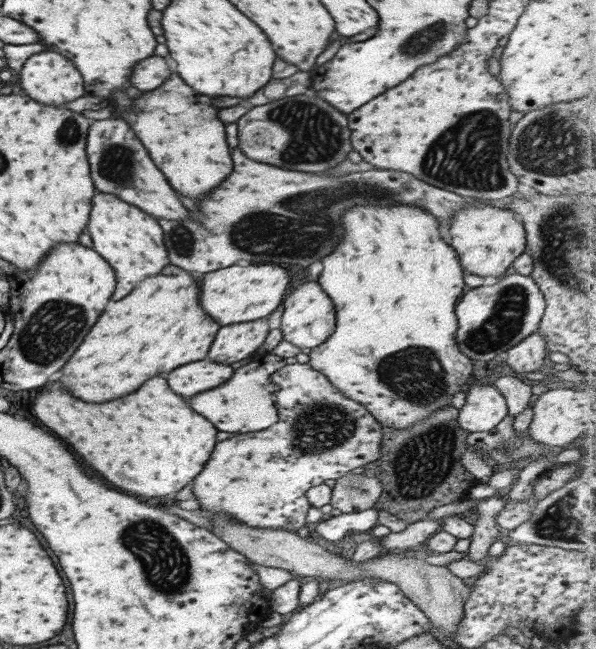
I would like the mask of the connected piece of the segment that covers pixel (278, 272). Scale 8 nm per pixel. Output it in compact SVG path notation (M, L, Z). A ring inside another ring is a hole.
M273 264L229 266L197 278L197 286L201 290L199 302L205 314L209 314L209 318L213 318L213 322L217 322L219 326L256 321L266 318L267 314L271 314L281 304L287 282L289 278L285 270Z

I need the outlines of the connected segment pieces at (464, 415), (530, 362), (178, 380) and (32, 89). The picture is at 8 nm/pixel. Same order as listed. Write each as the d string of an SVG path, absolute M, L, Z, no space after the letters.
M471 385L465 393L465 403L457 410L459 428L468 433L491 430L508 416L501 393L492 385Z
M537 330L521 342L517 342L506 353L505 363L513 372L521 376L526 372L542 370L543 358L548 355L545 348L545 338Z
M199 360L171 370L165 376L165 380L169 390L173 390L173 394L181 398L191 398L199 392L211 390L213 386L219 386L221 382L229 380L231 374L233 374L233 368L229 365Z
M45 50L39 54L29 56L17 71L19 76L19 88L23 90L26 97L34 102L41 102L43 106L57 106L64 108L64 105L81 96L85 96L84 82L81 75L73 62L69 62L67 58L55 54L55 52L47 52Z

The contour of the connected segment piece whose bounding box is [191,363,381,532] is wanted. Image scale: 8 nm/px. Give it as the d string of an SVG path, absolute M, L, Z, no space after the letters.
M289 364L279 368L277 371L271 373L271 382L277 384L277 391L273 391L272 402L277 408L277 422L273 426L269 426L269 430L263 430L263 432L253 432L253 434L235 434L233 438L229 440L223 440L223 442L217 442L213 452L211 452L211 458L209 462L203 466L203 470L195 476L195 480L191 482L193 486L193 496L199 504L200 510L207 510L210 514L227 514L229 518L233 518L238 524L245 524L251 526L251 528L269 528L269 529L283 529L285 531L295 532L297 528L301 528L305 523L305 514L309 510L310 504L306 497L308 488L317 486L325 480L335 480L339 476L348 473L349 470L363 466L363 464L371 463L373 460L379 458L379 446L381 446L381 424L375 422L375 418L371 414L367 414L363 410L361 404L345 396L337 390L328 381L326 376L318 373L317 370L312 370L308 364Z

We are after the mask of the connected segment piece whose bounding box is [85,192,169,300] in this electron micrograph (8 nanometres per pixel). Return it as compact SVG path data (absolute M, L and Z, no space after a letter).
M93 194L85 232L91 238L91 248L113 269L116 283L111 300L121 300L137 282L161 274L161 268L169 264L163 246L163 232L156 218L113 194Z

